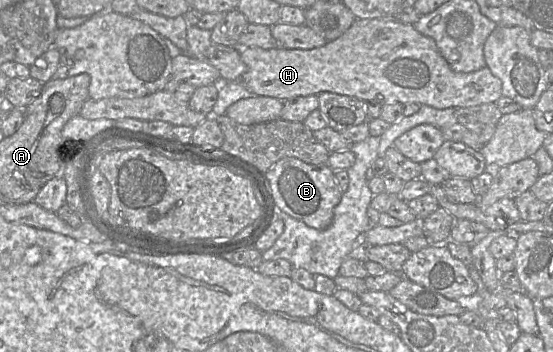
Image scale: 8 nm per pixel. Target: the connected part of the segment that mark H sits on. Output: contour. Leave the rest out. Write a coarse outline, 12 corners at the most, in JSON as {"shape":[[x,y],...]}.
{"shape":[[356,18],[312,49],[243,47],[239,81],[281,101],[332,92],[447,109],[495,103],[487,66]]}

